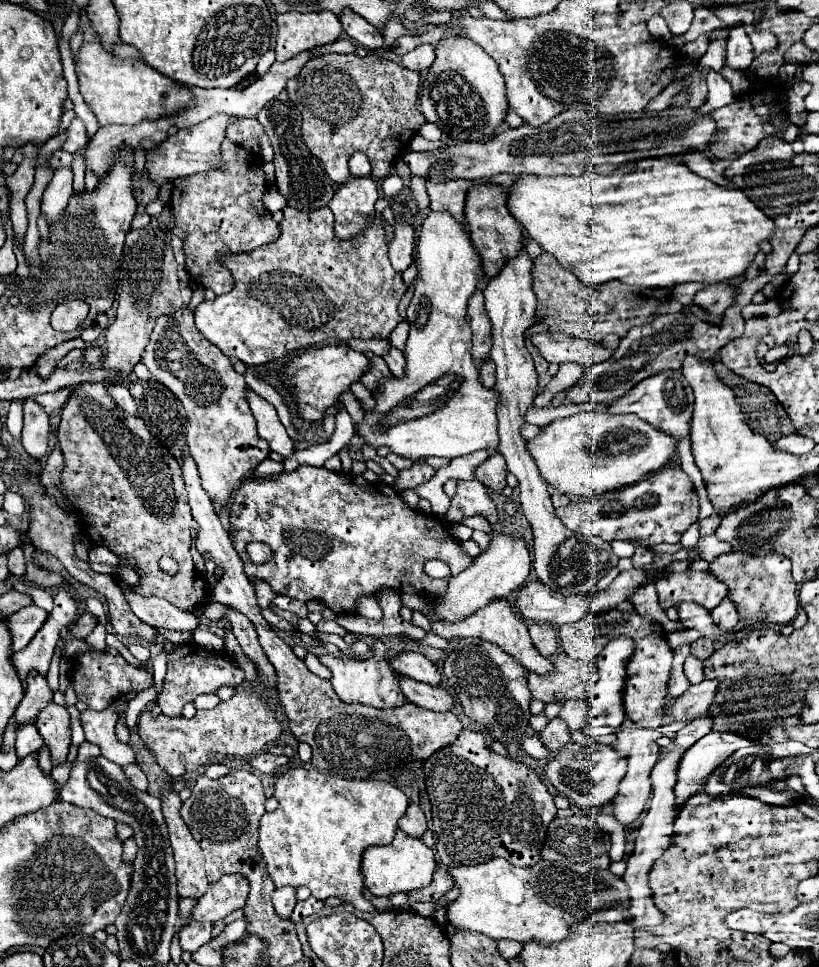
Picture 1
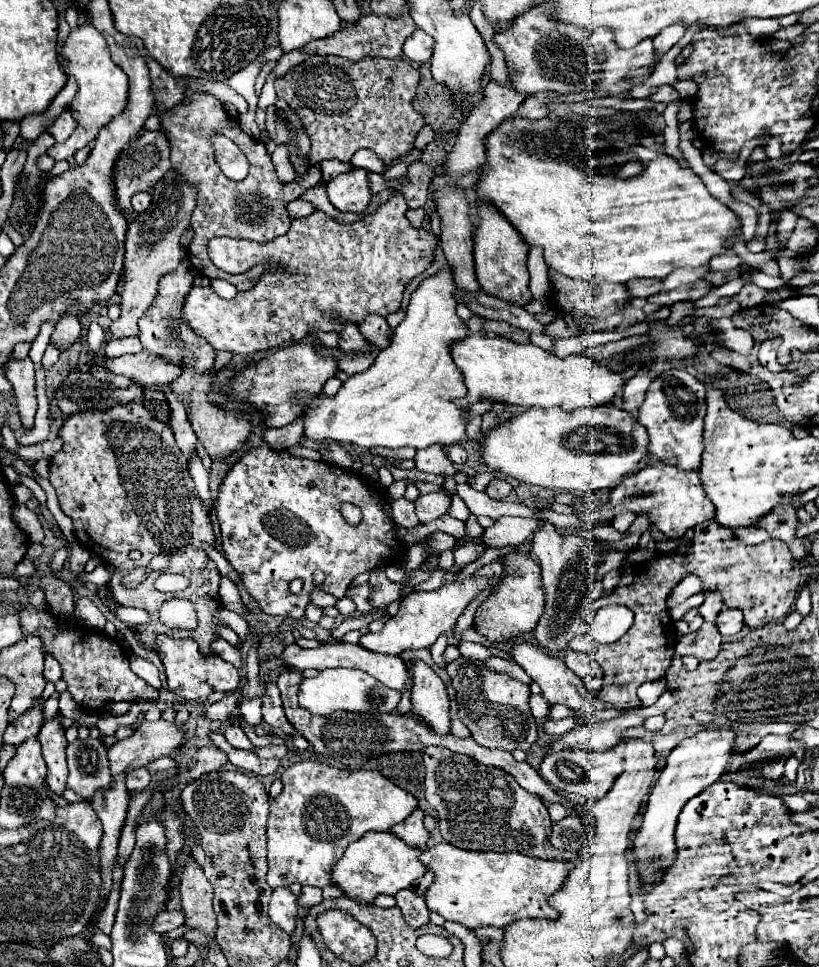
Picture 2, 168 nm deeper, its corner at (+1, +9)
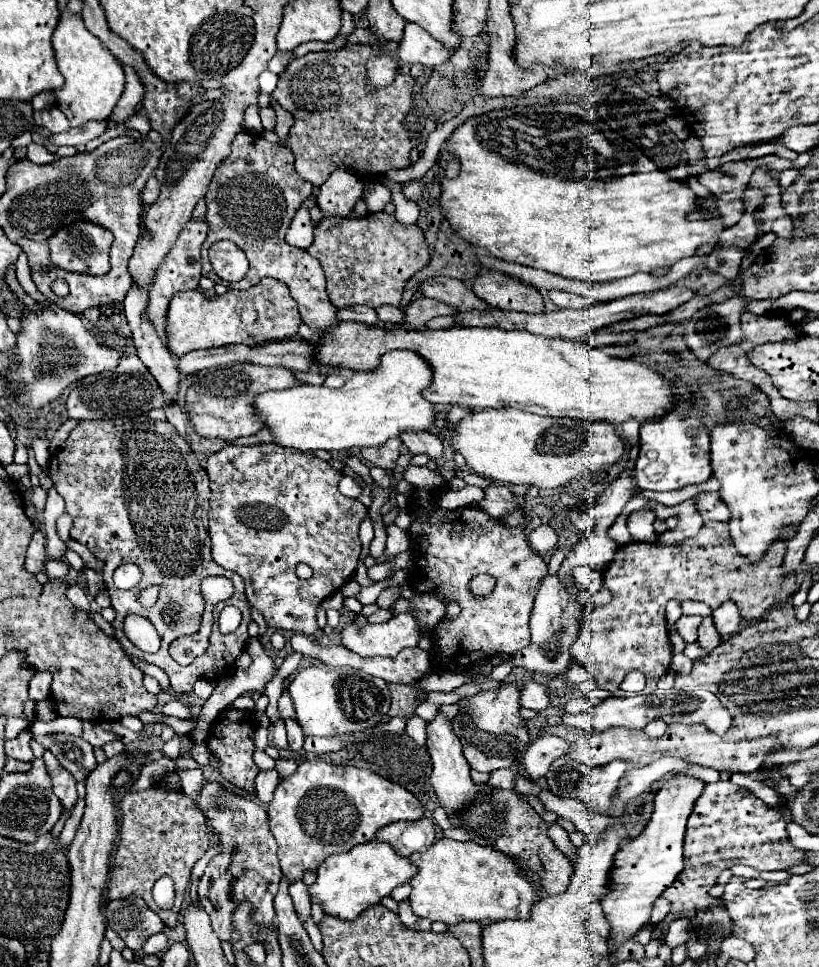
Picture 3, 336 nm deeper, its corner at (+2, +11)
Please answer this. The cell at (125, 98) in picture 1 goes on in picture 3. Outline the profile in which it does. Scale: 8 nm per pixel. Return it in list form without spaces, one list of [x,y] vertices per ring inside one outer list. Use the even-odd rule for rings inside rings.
[[[69,11],[61,15],[59,25],[53,33],[53,49],[59,71],[65,77],[65,85],[55,91],[65,117],[73,127],[85,125],[89,121],[105,121],[125,87],[125,73],[119,61],[93,33],[85,29],[81,15],[73,15]]]

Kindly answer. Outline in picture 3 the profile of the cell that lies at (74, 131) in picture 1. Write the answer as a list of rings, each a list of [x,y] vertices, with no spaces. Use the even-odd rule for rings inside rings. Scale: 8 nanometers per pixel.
[[[51,107],[47,111],[37,111],[35,125],[45,127],[49,133],[63,133],[63,131],[71,129],[69,119],[63,115],[63,111],[59,107]]]

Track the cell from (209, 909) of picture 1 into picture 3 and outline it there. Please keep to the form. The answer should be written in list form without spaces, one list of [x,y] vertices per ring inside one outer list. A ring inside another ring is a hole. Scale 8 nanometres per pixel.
[[[141,897],[117,899],[105,903],[105,917],[107,925],[133,951],[139,951],[149,935],[155,935],[165,929],[159,915],[151,911]]]

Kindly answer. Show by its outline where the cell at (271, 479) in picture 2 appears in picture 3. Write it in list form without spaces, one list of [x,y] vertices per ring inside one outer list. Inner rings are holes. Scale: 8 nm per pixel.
[[[275,443],[251,447],[229,445],[207,459],[205,471],[211,479],[209,531],[215,563],[243,577],[249,605],[263,613],[269,627],[315,635],[319,631],[315,623],[317,605],[337,593],[357,569],[361,557],[359,525],[367,517],[367,507],[339,493],[337,485],[343,473],[335,471],[327,461]],[[299,563],[313,567],[311,579],[301,581],[295,577],[295,567]]]

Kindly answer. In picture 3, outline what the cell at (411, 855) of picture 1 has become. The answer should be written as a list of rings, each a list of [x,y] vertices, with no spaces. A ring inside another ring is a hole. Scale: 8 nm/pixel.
[[[377,839],[355,845],[345,853],[337,853],[327,857],[317,869],[317,881],[309,887],[311,901],[323,903],[325,913],[335,915],[339,919],[355,919],[367,907],[377,905],[383,897],[391,895],[391,891],[403,883],[407,883],[417,873],[415,865],[411,865],[409,857],[399,855],[389,843],[379,843]]]

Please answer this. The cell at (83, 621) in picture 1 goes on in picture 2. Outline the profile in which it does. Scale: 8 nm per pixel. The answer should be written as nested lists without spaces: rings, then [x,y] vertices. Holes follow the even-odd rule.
[[[46,655],[46,667],[44,667],[44,679],[46,679],[46,681],[52,681],[52,683],[56,683],[56,681],[58,681],[60,677],[62,677],[62,671],[60,671],[60,665],[58,665],[58,661],[56,661],[54,657]]]

